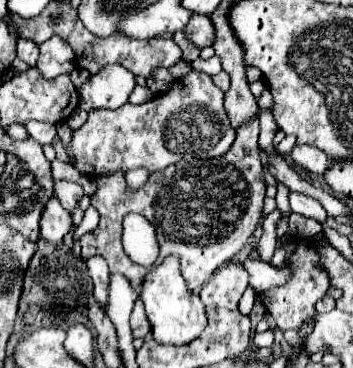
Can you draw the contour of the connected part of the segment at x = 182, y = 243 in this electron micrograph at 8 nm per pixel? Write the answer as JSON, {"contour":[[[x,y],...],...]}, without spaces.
{"contour":[[[258,118],[254,122],[248,122],[246,126],[242,126],[242,130],[236,132],[236,142],[232,144],[232,148],[222,156],[222,158],[214,158],[214,160],[192,160],[192,162],[178,162],[168,166],[166,170],[160,172],[152,172],[148,182],[136,190],[130,192],[124,172],[116,172],[116,174],[106,174],[106,176],[98,176],[96,184],[98,190],[92,196],[92,206],[100,212],[100,224],[94,232],[84,234],[80,238],[82,244],[82,258],[88,260],[92,256],[102,256],[108,262],[110,274],[124,274],[130,284],[134,286],[134,290],[138,292],[138,286],[142,284],[142,278],[146,276],[148,268],[132,262],[124,248],[122,248],[122,218],[130,212],[142,214],[156,230],[156,240],[160,246],[160,256],[170,256],[170,254],[178,254],[180,256],[180,264],[182,264],[182,276],[186,280],[186,284],[190,286],[190,290],[202,288],[202,284],[216,272],[220,270],[226,262],[230,262],[248,242],[248,238],[254,234],[256,224],[260,224],[262,220],[262,204],[264,204],[264,172],[262,172],[262,162],[260,162],[260,146],[258,146]]]}

